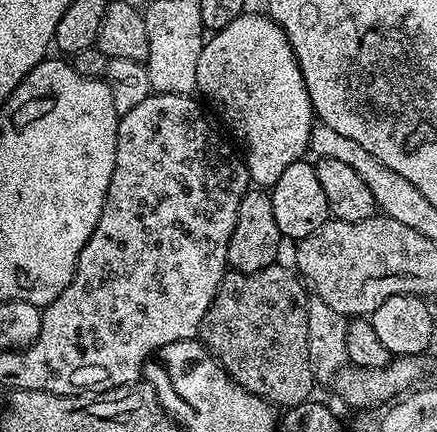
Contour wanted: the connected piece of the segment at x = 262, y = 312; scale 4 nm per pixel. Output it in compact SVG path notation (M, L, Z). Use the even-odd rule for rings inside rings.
M276 262L260 272L246 273L228 271L219 283L216 298L219 304L231 304L237 308L235 316L235 352L223 352L223 332L207 332L207 324L201 322L198 339L211 351L220 366L226 370L247 392L252 392L280 409L286 410L294 404L306 404L312 399L311 391L317 388L317 381L309 362L307 345L307 302L308 293L294 271L286 272L282 263Z

